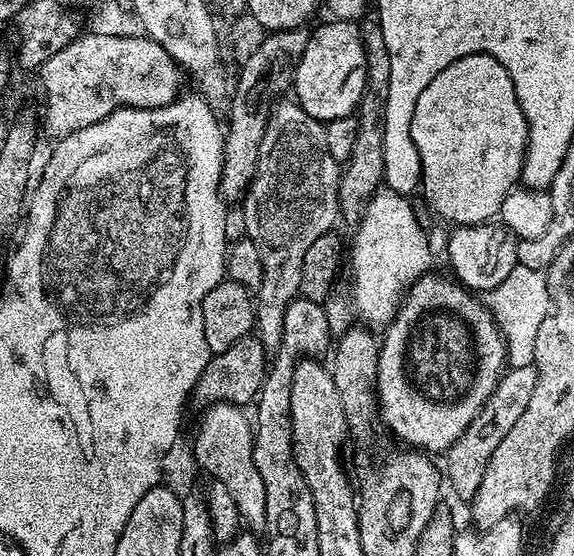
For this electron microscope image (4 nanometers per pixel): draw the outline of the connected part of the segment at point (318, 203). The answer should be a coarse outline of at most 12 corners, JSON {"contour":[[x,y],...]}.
{"contour":[[296,99],[272,105],[245,235],[269,350],[307,248],[339,220],[339,162]]}

